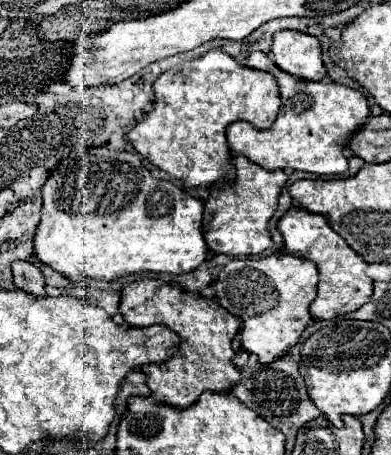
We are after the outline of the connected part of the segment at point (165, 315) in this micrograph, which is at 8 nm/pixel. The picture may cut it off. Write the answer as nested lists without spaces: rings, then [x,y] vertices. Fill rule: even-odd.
[[[138,278],[122,288],[120,312],[130,326],[144,328],[162,324],[180,336],[180,348],[174,358],[140,368],[152,398],[158,402],[186,408],[206,390],[230,392],[240,382],[240,370],[232,364],[232,340],[241,328],[242,319],[228,314],[218,302],[192,294],[182,286],[170,286],[160,278]]]

